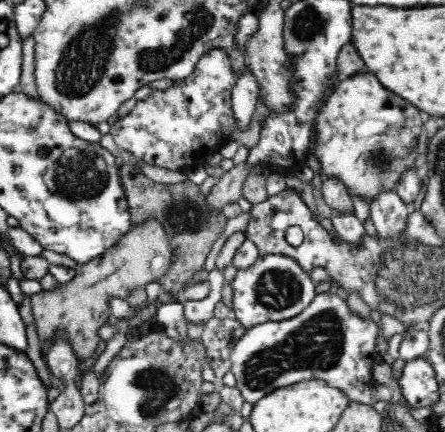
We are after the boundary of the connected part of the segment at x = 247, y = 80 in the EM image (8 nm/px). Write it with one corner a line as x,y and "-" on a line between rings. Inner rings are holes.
246,70
232,90
233,114
239,121
239,127
244,130
252,118
258,93
256,75

